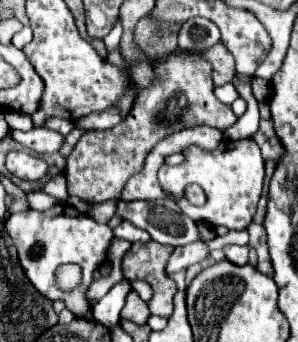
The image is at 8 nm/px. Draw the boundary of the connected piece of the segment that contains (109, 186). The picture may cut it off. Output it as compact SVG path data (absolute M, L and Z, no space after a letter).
M169 54L169 58L155 66L157 80L153 86L139 92L135 110L121 124L109 130L89 130L81 136L71 156L67 158L67 188L71 196L77 196L83 202L105 202L119 200L127 180L145 164L147 154L155 144L167 138L171 132L207 124L225 132L237 122L231 106L225 106L213 96L211 66L199 56L179 56Z

